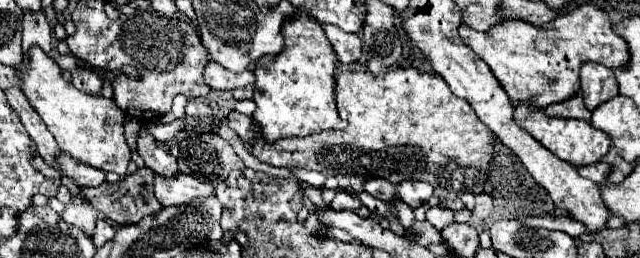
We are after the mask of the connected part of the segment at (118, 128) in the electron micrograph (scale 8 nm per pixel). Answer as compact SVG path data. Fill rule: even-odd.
M33 45L27 51L27 59L29 63L21 63L17 69L19 87L47 129L53 133L61 151L81 159L81 163L89 163L91 167L113 171L125 177L127 165L131 161L131 151L123 137L125 113L115 105L113 99L87 95L79 91L71 81L65 81L57 63L47 53L43 53L41 47Z

